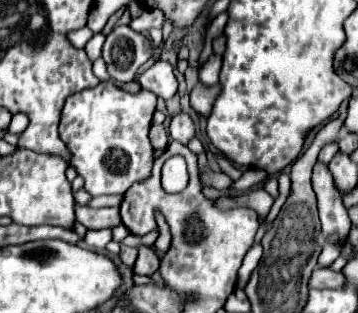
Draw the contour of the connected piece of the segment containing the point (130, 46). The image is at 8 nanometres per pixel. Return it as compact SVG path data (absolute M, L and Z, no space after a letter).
M120 25L110 31L104 43L104 61L108 73L122 83L134 81L136 71L148 61L152 41L144 33L136 33L130 25Z

